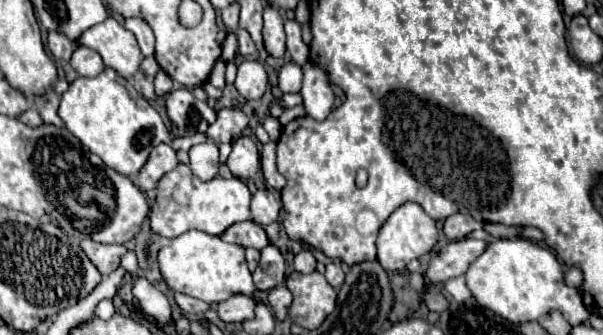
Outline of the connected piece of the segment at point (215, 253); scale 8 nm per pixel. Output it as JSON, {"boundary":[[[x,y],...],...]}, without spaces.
{"boundary":[[[188,231],[172,239],[170,245],[158,251],[158,265],[166,285],[174,293],[184,293],[212,305],[222,303],[236,293],[252,295],[256,291],[252,283],[252,273],[246,267],[244,249],[204,231]]]}

